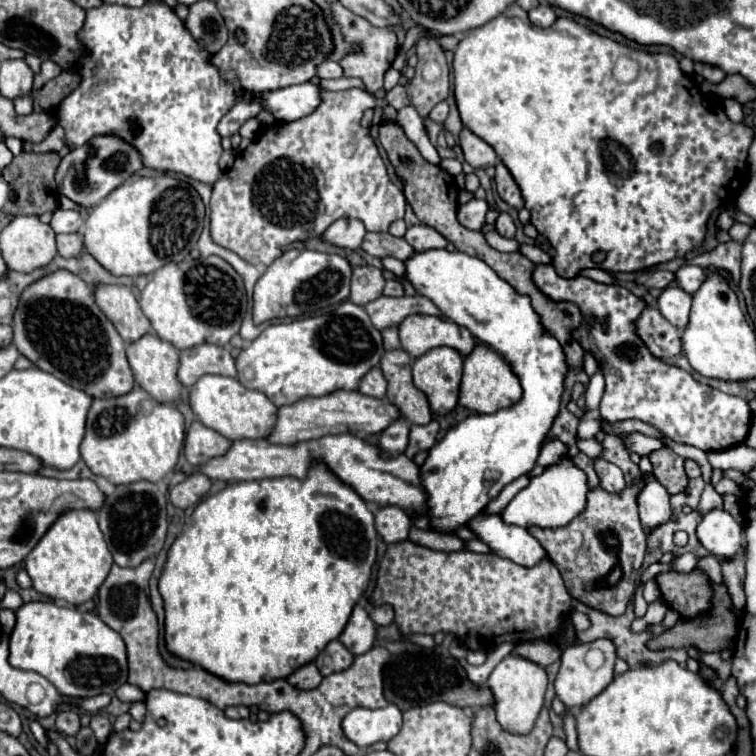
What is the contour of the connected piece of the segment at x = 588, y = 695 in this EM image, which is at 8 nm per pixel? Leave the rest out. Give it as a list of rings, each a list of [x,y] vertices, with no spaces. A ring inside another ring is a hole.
[[[597,639],[593,643],[585,643],[585,645],[571,645],[571,647],[565,647],[563,649],[563,655],[561,655],[561,669],[557,673],[557,679],[555,679],[555,693],[557,693],[557,699],[561,699],[567,707],[573,707],[573,709],[579,709],[583,705],[587,705],[593,697],[597,697],[611,681],[613,681],[613,665],[615,665],[615,645],[609,641],[609,639]],[[589,649],[601,649],[603,655],[605,655],[605,663],[599,667],[599,669],[589,669],[587,663],[585,663],[585,653]]]

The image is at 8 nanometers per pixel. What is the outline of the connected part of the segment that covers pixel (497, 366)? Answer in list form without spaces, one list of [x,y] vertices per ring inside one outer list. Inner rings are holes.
[[[475,345],[475,349],[463,359],[459,405],[477,413],[495,413],[511,405],[511,401],[519,401],[519,393],[523,393],[519,389],[519,381],[515,381],[509,365],[493,349],[485,345]]]

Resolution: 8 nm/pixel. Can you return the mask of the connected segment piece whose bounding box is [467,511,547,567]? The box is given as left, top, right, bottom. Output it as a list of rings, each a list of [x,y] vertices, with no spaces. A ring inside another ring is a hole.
[[[481,511],[473,519],[467,521],[467,527],[489,545],[491,553],[503,559],[511,559],[523,567],[537,565],[543,557],[547,557],[545,549],[531,537],[531,533],[523,527],[509,525],[501,519],[501,513],[489,515]]]

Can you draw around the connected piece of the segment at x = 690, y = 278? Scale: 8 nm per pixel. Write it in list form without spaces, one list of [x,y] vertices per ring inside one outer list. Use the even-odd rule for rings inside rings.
[[[683,265],[681,269],[675,271],[675,281],[677,285],[687,291],[687,293],[695,293],[695,289],[699,289],[699,285],[703,283],[703,269],[697,265]]]

